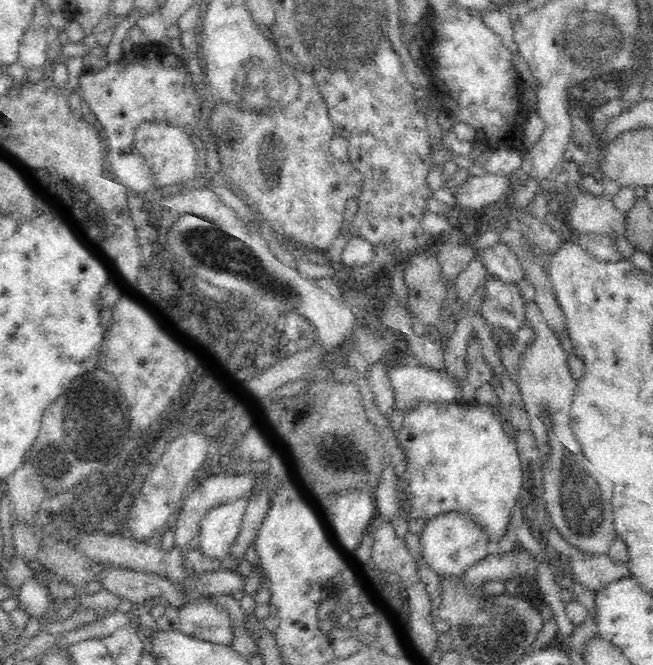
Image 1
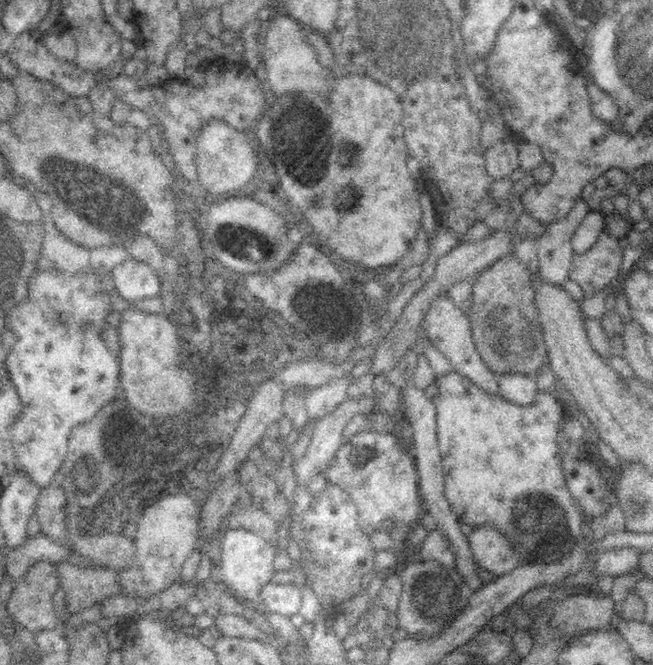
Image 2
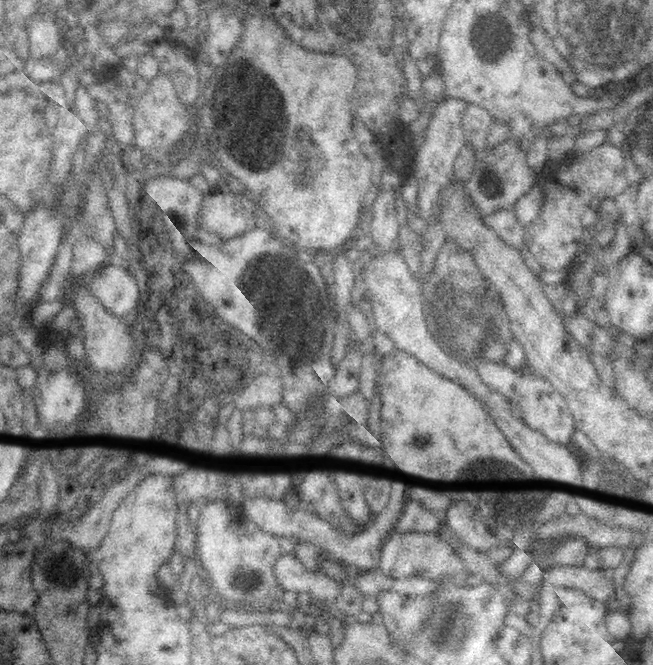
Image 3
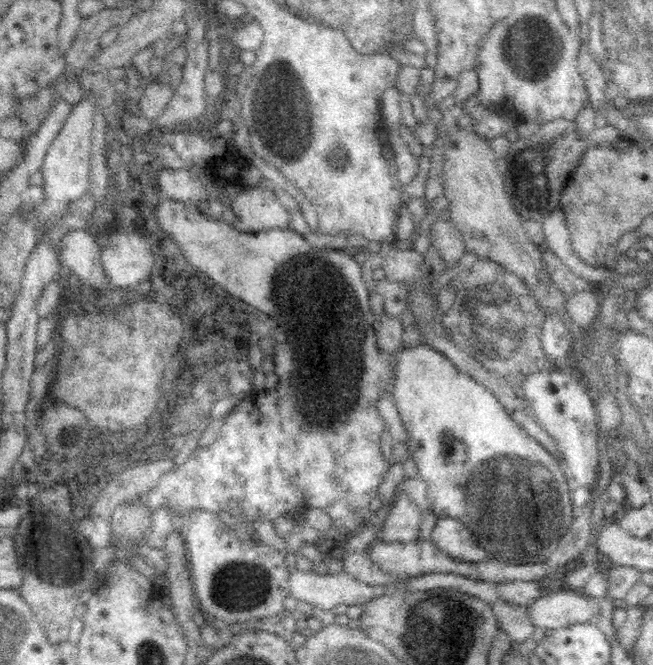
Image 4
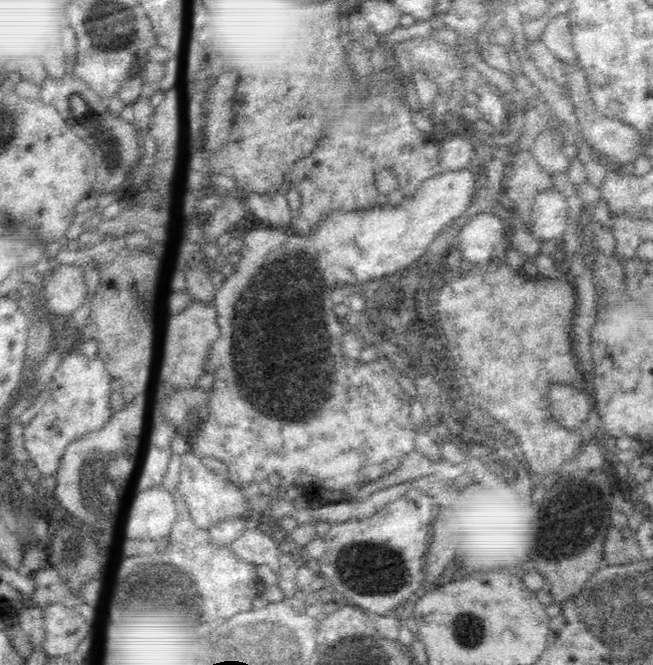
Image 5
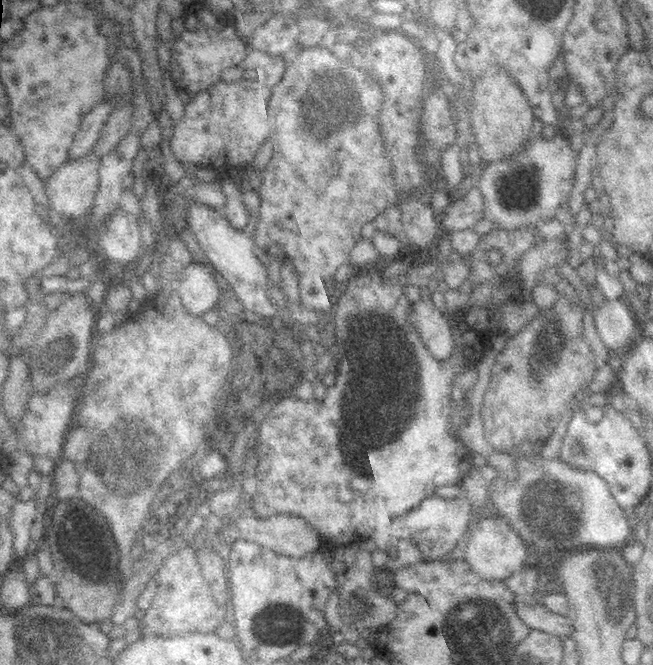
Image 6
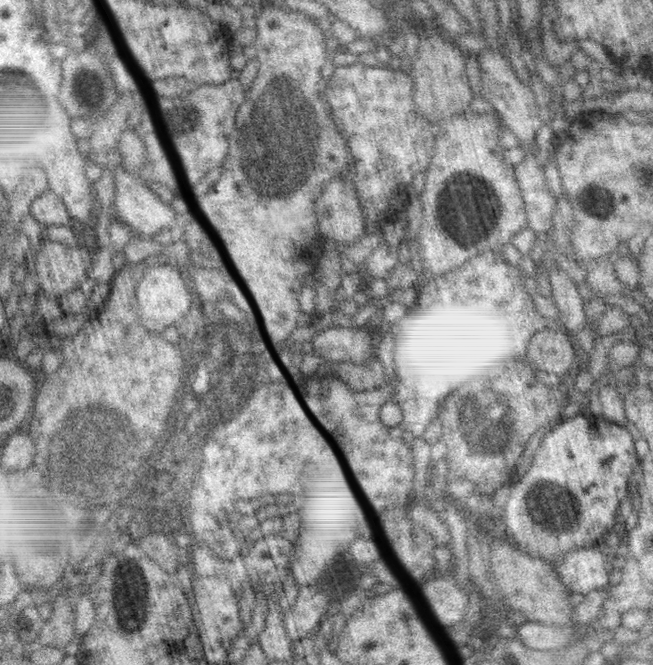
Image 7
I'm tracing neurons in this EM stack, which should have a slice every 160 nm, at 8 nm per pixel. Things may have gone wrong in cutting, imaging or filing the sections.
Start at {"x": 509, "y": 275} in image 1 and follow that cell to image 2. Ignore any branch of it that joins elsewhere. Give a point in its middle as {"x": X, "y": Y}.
{"x": 601, "y": 268}

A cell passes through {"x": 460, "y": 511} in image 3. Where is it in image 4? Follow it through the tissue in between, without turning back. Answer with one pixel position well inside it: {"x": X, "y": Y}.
{"x": 450, "y": 536}

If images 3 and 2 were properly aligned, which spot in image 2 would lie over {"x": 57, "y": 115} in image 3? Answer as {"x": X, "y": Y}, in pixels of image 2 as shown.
{"x": 90, "y": 118}

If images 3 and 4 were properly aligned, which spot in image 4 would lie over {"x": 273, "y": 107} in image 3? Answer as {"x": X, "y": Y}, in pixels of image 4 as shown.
{"x": 307, "y": 100}

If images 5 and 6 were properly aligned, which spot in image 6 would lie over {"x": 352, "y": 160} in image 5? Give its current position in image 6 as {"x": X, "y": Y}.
{"x": 306, "y": 176}

